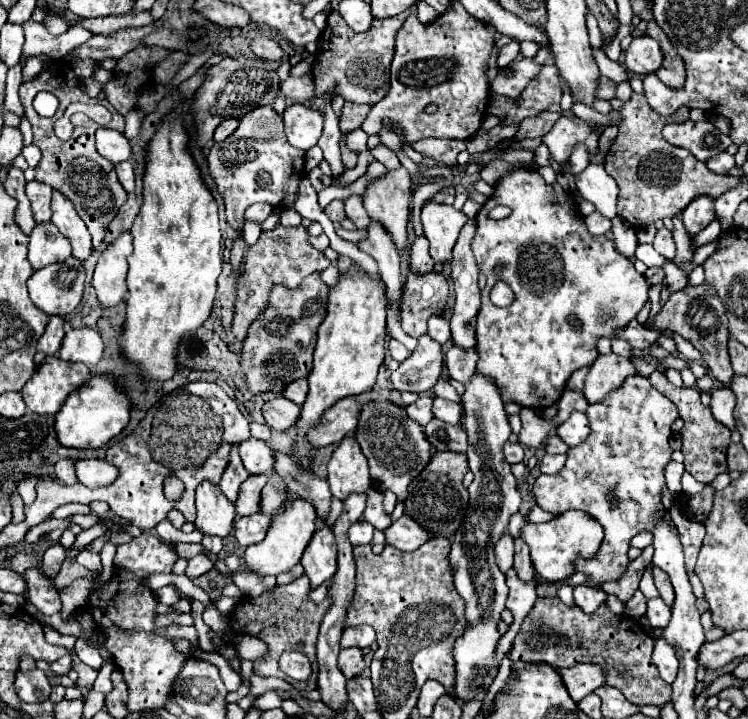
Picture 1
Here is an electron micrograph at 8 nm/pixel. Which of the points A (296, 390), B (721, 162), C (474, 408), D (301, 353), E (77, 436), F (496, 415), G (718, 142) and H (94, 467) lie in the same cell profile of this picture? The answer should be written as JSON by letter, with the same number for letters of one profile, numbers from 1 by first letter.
{"A":1,"B":2,"C":3,"D":4,"E":5,"F":3,"G":6,"H":7}

